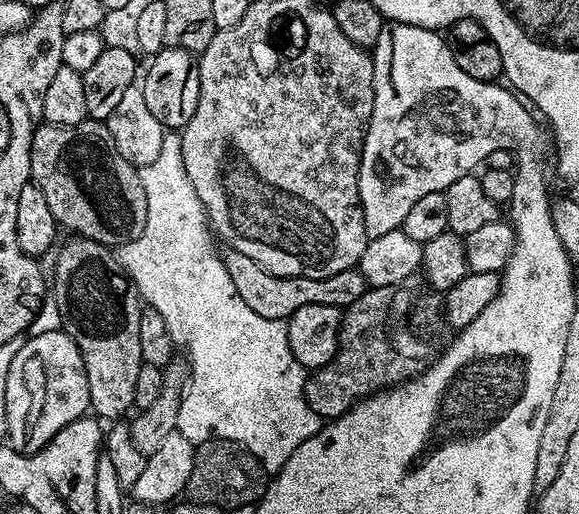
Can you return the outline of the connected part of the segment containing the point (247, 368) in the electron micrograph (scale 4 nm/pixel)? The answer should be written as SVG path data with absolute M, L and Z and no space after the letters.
M166 132L159 157L152 164L140 167L143 192L147 192L147 228L127 245L120 247L119 261L122 270L133 281L133 287L146 307L157 310L169 329L174 347L189 353L187 385L179 404L176 431L194 444L212 438L238 442L263 464L267 472L276 472L287 464L291 452L315 432L319 432L323 419L311 409L305 399L305 367L295 360L291 344L287 344L287 325L282 320L267 320L259 316L239 296L231 272L227 272L225 259L213 248L213 241L205 209L187 176L181 151L181 135Z

